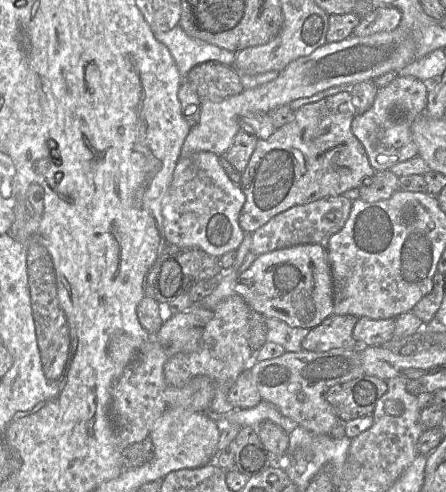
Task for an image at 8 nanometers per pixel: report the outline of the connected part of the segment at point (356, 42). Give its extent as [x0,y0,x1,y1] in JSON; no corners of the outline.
[181,29,415,158]

